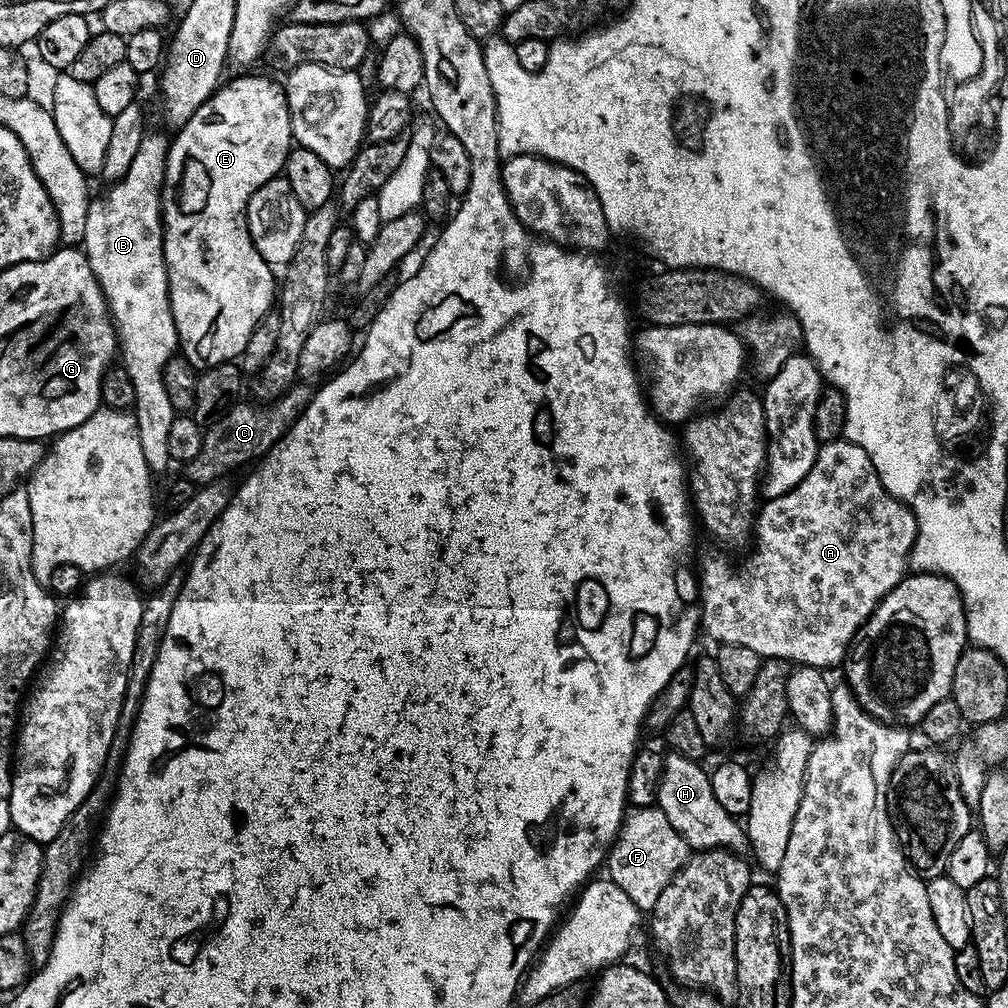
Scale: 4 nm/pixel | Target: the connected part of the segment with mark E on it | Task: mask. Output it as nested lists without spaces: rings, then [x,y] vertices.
[[[240,76],[237,80],[221,83],[216,93],[194,114],[185,124],[179,125],[180,132],[175,137],[171,137],[168,145],[168,161],[166,162],[166,178],[164,179],[164,198],[162,207],[164,210],[164,261],[168,271],[168,293],[170,294],[170,306],[174,314],[174,326],[180,339],[178,348],[193,368],[203,370],[213,368],[219,364],[227,364],[235,361],[244,353],[246,342],[250,342],[250,334],[260,324],[262,317],[273,307],[278,296],[278,280],[272,277],[273,265],[266,263],[262,254],[252,241],[252,235],[248,229],[248,203],[253,194],[266,182],[277,179],[283,173],[286,158],[291,154],[294,147],[294,137],[292,135],[292,119],[288,109],[288,100],[284,96],[284,89],[279,83],[267,80],[264,76]]]

